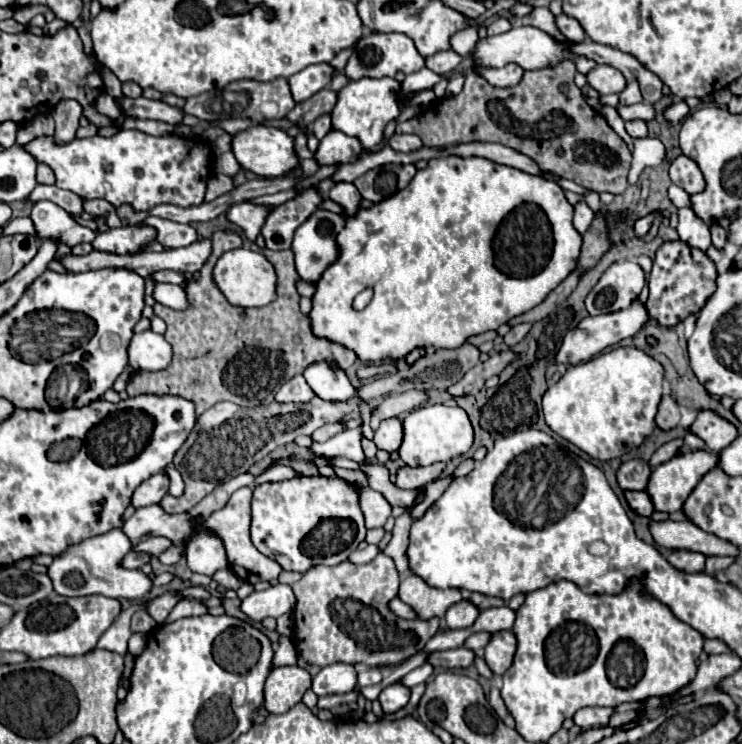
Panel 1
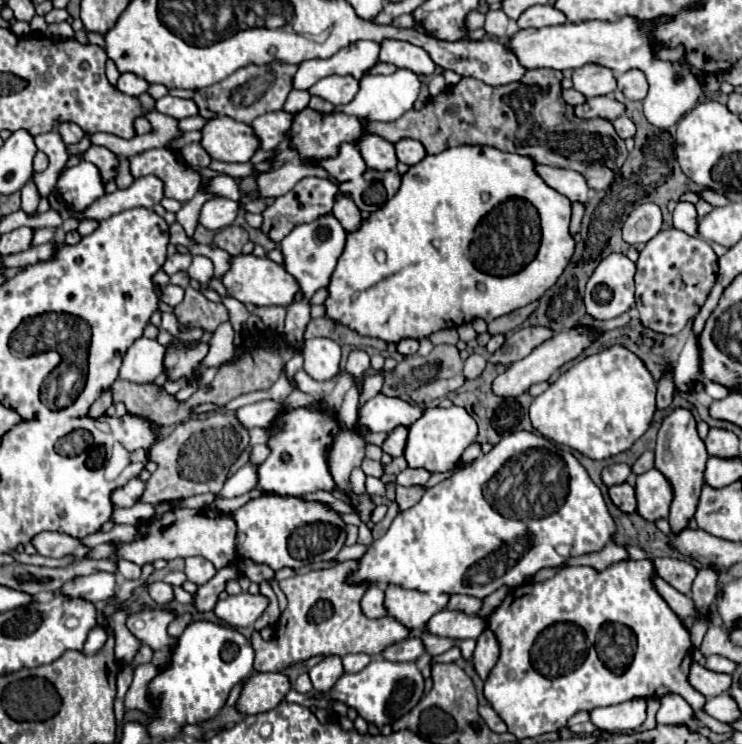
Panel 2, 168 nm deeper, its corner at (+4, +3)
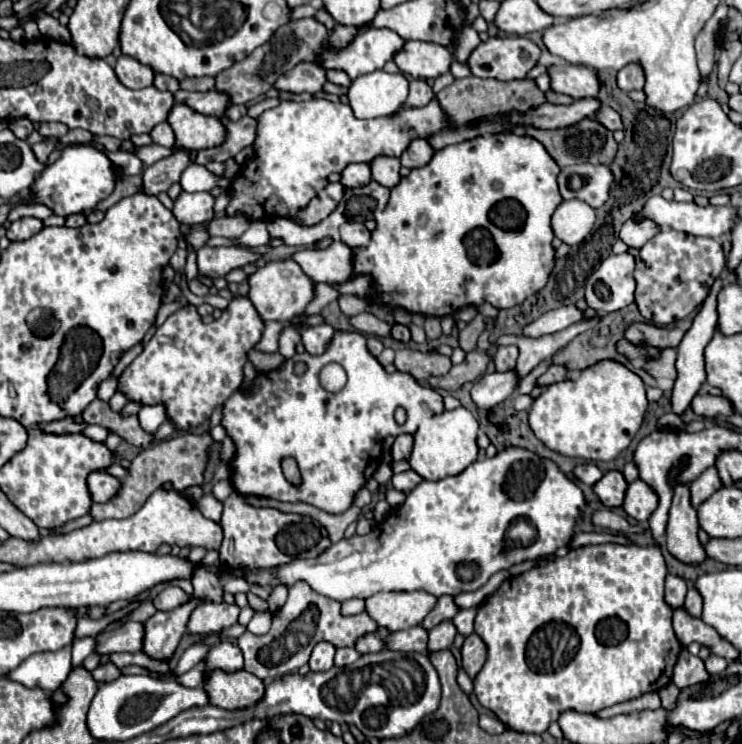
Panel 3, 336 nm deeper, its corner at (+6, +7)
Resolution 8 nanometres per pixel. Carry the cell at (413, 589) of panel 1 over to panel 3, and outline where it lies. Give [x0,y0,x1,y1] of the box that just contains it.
[364,591,436,631]

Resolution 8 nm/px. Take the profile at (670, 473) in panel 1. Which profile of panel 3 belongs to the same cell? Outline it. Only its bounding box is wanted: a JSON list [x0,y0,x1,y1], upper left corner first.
[622,479,658,523]

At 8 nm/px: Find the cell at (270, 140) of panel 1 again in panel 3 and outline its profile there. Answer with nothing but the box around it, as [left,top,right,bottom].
[168,103,226,151]

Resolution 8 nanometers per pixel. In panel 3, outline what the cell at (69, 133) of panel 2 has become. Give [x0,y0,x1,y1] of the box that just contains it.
[38,123,68,137]

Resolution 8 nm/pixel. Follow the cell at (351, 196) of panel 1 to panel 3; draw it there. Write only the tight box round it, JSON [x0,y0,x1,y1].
[340,221,370,249]

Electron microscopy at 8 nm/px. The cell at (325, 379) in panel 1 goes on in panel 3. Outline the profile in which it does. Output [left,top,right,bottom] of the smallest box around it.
[302,323,334,355]

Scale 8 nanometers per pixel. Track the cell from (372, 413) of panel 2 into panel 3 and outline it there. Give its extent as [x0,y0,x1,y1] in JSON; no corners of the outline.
[220,331,444,513]

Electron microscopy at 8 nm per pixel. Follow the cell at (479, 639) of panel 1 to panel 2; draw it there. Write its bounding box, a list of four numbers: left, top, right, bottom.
[422,633,458,655]

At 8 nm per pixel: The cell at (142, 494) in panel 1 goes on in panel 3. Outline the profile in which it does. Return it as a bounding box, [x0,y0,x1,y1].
[88,471,120,503]

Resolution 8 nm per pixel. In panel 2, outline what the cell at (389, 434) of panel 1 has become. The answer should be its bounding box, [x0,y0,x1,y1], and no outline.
[382,425,408,457]

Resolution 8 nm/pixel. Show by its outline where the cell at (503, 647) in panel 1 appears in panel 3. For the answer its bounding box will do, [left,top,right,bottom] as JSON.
[460,633,486,679]

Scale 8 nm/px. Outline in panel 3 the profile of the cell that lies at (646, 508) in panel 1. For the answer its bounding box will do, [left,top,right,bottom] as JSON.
[592,471,628,507]

